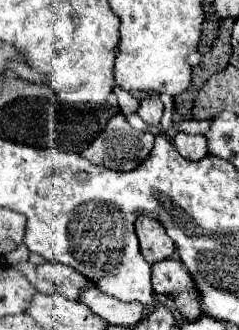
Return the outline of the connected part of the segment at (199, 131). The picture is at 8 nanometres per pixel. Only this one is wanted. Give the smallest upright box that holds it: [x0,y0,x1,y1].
[175,119,211,135]

